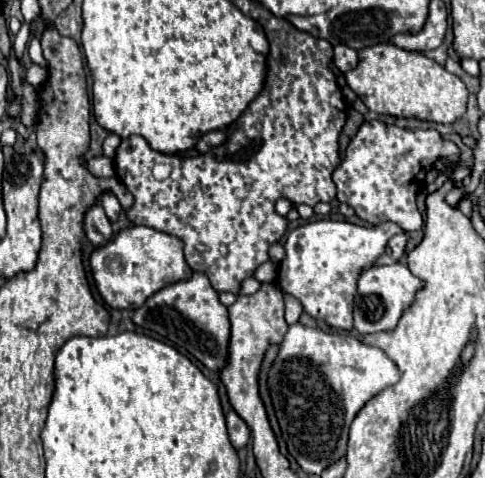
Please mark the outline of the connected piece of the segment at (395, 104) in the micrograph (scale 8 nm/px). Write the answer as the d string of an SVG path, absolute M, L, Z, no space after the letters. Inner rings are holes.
M379 43L361 49L357 55L359 63L345 73L345 79L371 111L395 117L417 117L435 123L453 123L465 113L467 89L463 81L423 53L407 51L393 43Z

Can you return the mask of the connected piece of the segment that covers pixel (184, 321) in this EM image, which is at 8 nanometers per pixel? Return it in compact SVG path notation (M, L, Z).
M193 273L193 277L187 281L163 287L133 313L133 323L169 339L175 347L185 349L211 371L219 371L227 361L227 307L219 303L217 291L213 291L209 279L203 273Z

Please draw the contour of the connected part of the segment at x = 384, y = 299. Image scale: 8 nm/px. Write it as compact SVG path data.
M399 261L391 263L391 265L379 265L379 267L371 267L371 269L363 271L359 277L359 283L357 283L359 291L357 291L355 307L353 307L355 331L359 335L369 335L369 333L393 329L399 323L401 315L415 301L417 291L421 291L423 287L425 287L425 283L419 277L415 277L405 263L399 263Z

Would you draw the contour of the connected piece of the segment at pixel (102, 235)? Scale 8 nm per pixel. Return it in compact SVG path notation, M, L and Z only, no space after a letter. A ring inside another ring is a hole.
M95 203L85 215L85 235L95 247L103 247L113 239L111 221L107 219L99 203Z

